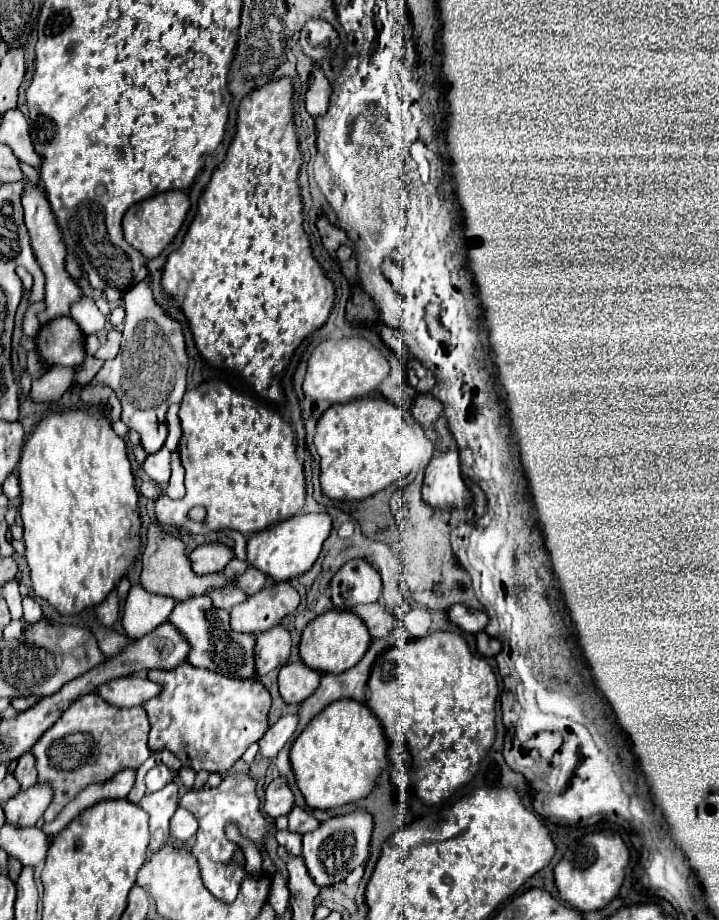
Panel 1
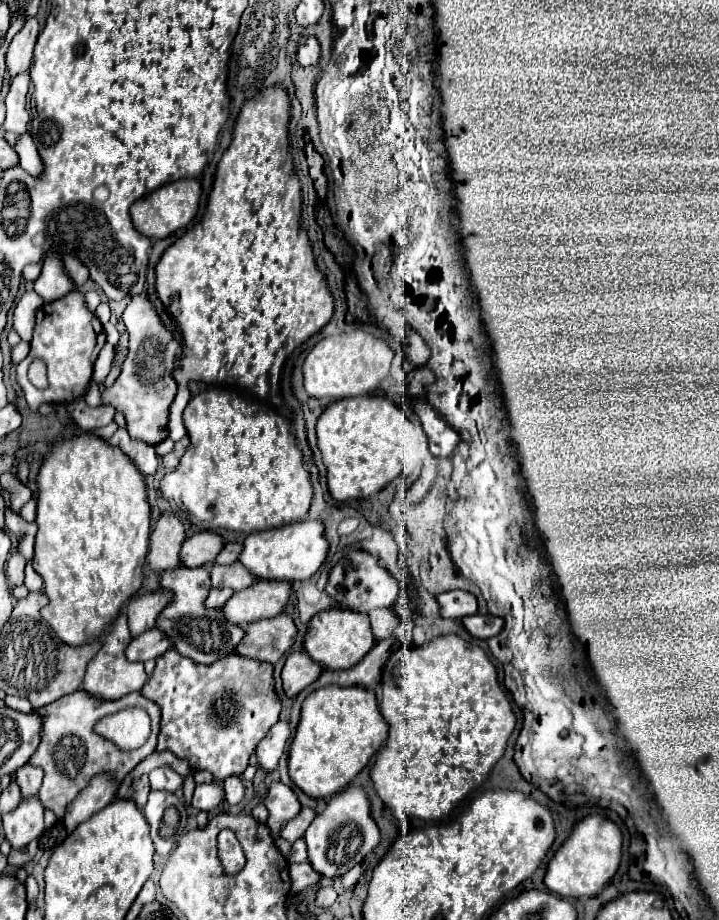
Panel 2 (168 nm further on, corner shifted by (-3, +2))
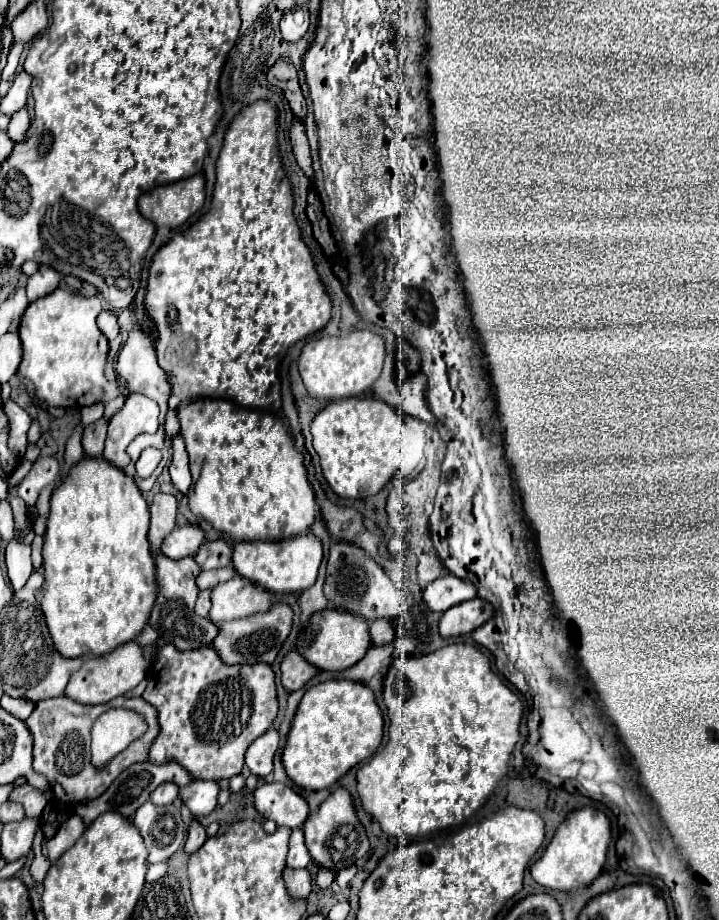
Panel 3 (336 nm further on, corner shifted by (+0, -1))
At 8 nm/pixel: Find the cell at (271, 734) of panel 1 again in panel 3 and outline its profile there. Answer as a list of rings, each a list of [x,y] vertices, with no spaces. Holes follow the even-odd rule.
[[[268,730],[258,740],[252,742],[252,746],[246,752],[246,766],[254,776],[264,778],[272,772],[272,758],[274,752],[278,750],[278,740],[280,740],[278,732]]]

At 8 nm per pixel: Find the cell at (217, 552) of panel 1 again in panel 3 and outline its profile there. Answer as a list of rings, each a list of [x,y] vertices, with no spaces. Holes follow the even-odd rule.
[[[184,524],[184,526],[176,526],[166,536],[166,540],[160,546],[160,552],[174,560],[180,560],[186,556],[194,556],[202,542],[204,542],[204,532],[194,524]]]

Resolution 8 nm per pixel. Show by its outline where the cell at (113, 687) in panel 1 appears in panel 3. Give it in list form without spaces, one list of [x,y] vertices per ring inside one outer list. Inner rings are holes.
[[[128,642],[114,652],[106,654],[106,658],[88,658],[80,670],[70,676],[66,686],[66,696],[80,704],[106,704],[116,696],[126,694],[136,688],[146,676],[146,660],[142,656],[142,648],[136,642]]]

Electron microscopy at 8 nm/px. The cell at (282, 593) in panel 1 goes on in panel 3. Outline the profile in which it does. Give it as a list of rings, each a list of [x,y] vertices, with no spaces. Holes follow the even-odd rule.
[[[236,574],[232,580],[212,588],[210,620],[214,624],[220,624],[236,618],[246,618],[250,614],[266,612],[272,606],[272,600],[274,596],[268,590]]]

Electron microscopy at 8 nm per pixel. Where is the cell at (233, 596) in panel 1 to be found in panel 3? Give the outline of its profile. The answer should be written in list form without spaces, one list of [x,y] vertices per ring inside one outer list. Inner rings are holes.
[[[202,590],[200,594],[198,594],[198,600],[196,600],[196,608],[194,608],[194,612],[198,614],[198,616],[202,616],[202,618],[206,618],[208,616],[208,612],[210,612],[210,590]]]

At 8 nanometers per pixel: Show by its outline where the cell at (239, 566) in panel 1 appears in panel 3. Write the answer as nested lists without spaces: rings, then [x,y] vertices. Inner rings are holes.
[[[224,538],[208,540],[198,548],[198,554],[194,556],[194,560],[202,570],[226,568],[232,564],[232,544]]]

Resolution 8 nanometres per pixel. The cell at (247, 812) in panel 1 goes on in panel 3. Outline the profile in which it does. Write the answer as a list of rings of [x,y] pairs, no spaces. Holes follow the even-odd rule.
[[[194,780],[190,786],[180,788],[180,800],[188,806],[192,816],[206,816],[210,814],[218,804],[218,792],[220,786],[214,780]]]

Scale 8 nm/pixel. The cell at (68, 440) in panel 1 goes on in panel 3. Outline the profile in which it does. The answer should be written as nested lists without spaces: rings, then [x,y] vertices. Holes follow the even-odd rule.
[[[84,458],[80,464],[76,464],[72,468],[72,472],[68,474],[68,478],[62,482],[62,486],[58,486],[52,494],[52,502],[50,502],[50,516],[48,516],[48,528],[46,528],[46,542],[44,542],[44,584],[38,590],[38,604],[44,612],[48,630],[52,634],[54,646],[60,650],[60,654],[64,658],[78,658],[78,656],[104,656],[110,654],[112,650],[116,650],[118,646],[136,640],[144,626],[148,624],[150,618],[150,610],[156,602],[156,594],[158,594],[158,584],[156,584],[156,566],[154,566],[154,554],[150,554],[150,542],[148,542],[148,522],[150,522],[150,510],[148,510],[148,502],[142,496],[142,492],[138,490],[134,478],[126,476],[122,470],[110,466],[106,460],[94,460],[94,458]]]

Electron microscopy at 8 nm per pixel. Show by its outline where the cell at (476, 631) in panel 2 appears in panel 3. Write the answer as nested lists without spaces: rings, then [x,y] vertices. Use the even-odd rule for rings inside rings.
[[[476,596],[470,602],[462,602],[458,606],[452,606],[450,610],[442,612],[440,634],[444,638],[468,634],[468,632],[480,628],[484,622],[488,622],[492,618],[492,614],[494,614],[492,604]]]

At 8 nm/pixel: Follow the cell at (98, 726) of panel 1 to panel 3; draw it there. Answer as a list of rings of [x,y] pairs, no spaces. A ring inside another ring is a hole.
[[[68,696],[48,698],[48,700],[42,700],[36,704],[34,712],[26,720],[26,726],[28,726],[32,740],[34,740],[34,764],[32,764],[32,768],[34,768],[34,772],[48,776],[54,796],[64,804],[78,804],[78,802],[94,800],[94,798],[102,796],[108,790],[108,786],[118,778],[118,774],[122,770],[126,770],[134,762],[148,760],[148,748],[160,730],[154,706],[150,706],[142,698],[126,698],[126,696],[118,696],[106,704],[100,704],[100,706],[84,706],[84,704],[72,702]],[[110,708],[128,708],[134,712],[144,712],[144,722],[146,722],[148,730],[144,732],[142,738],[138,738],[136,750],[132,750],[132,748],[124,750],[120,756],[116,756],[108,764],[106,770],[98,772],[90,762],[90,730],[96,722],[96,716],[100,716],[102,712],[106,712]]]

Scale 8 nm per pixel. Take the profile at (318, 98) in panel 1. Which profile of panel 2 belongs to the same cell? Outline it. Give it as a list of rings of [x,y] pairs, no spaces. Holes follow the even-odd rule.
[[[307,37],[307,39],[299,41],[297,59],[303,67],[315,67],[319,63],[319,57],[321,57],[321,49],[319,49],[319,43],[315,37]]]

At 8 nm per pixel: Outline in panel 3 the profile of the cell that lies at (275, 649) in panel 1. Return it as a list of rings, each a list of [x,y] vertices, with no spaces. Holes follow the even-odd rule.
[[[274,602],[274,606],[270,606],[270,610],[262,614],[254,614],[242,620],[222,622],[218,626],[220,632],[214,638],[212,648],[218,652],[224,664],[256,664],[256,662],[272,664],[282,648],[282,642],[290,634],[290,628],[292,628],[292,608],[288,604]]]

